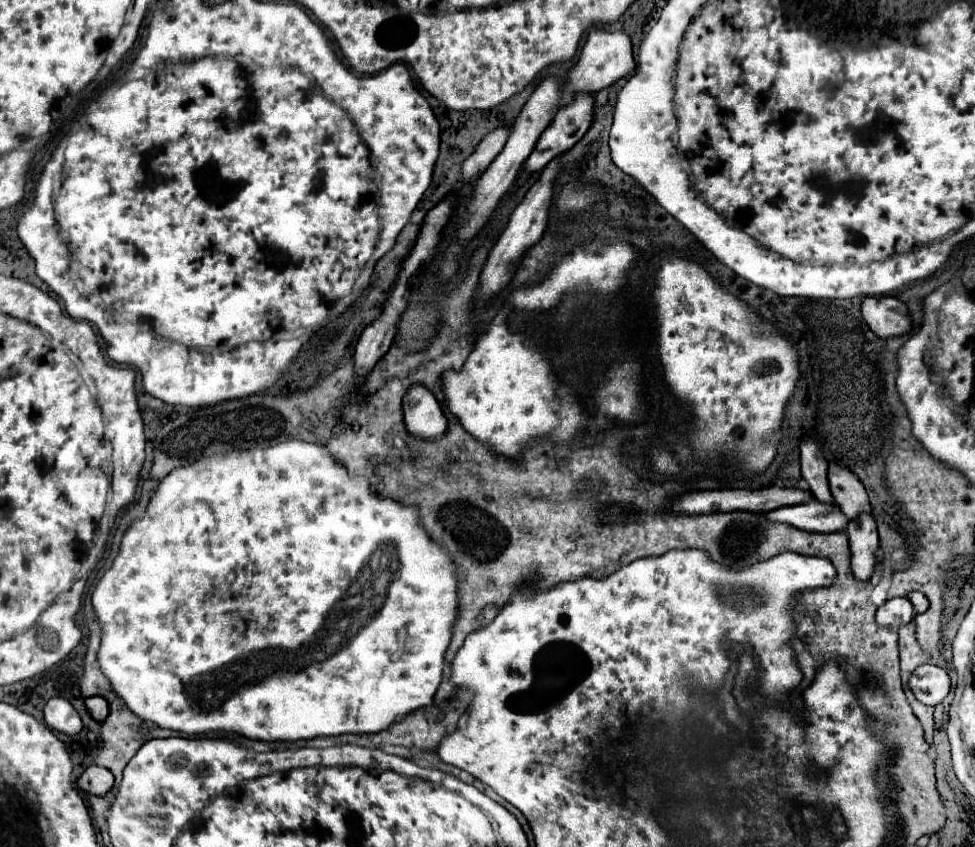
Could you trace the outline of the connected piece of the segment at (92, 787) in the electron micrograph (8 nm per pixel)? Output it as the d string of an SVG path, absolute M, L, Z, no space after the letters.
M98 765L88 767L78 779L78 787L90 795L106 795L112 789L112 785L114 785L114 775L106 767Z

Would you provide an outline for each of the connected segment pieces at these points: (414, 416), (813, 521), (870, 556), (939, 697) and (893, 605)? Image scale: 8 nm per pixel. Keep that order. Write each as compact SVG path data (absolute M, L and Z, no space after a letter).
M414 383L408 387L402 399L402 411L406 431L416 439L432 441L448 431L448 419L442 411L442 405L422 383Z
M818 501L784 505L774 511L764 513L764 519L770 523L786 523L812 533L834 533L844 531L848 519L836 505L826 505Z
M862 515L858 521L850 521L846 527L852 553L852 573L858 581L870 581L878 563L878 531L870 515Z
M920 665L910 677L910 689L924 705L938 705L950 693L950 677L938 665Z
M896 597L886 601L876 613L876 623L882 627L902 627L912 619L914 619L914 609L906 597Z

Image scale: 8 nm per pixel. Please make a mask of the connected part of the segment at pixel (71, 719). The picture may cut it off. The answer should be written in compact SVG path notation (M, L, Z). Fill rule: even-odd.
M52 697L46 703L44 719L46 719L48 727L52 727L54 731L60 731L60 733L66 733L66 735L76 735L82 729L78 711L72 707L70 701L66 701L62 697Z

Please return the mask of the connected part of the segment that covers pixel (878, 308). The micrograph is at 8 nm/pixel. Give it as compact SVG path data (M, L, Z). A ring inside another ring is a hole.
M868 297L862 303L862 317L882 339L904 335L912 329L910 311L904 301L896 297Z

